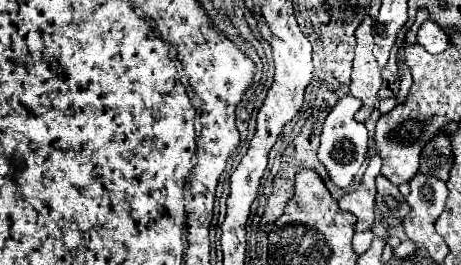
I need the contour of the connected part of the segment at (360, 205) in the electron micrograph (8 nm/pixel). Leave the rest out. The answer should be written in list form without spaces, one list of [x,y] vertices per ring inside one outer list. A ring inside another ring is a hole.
[[[378,153],[370,155],[368,169],[362,177],[362,181],[356,185],[356,189],[348,195],[344,195],[338,201],[338,207],[342,211],[354,213],[356,221],[356,231],[366,231],[374,223],[374,197],[376,197],[376,177],[380,175],[380,165],[382,157]]]

